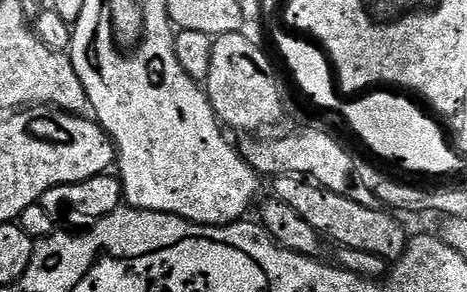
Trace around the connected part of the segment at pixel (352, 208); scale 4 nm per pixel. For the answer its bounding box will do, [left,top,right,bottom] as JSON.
[273,174,408,260]

